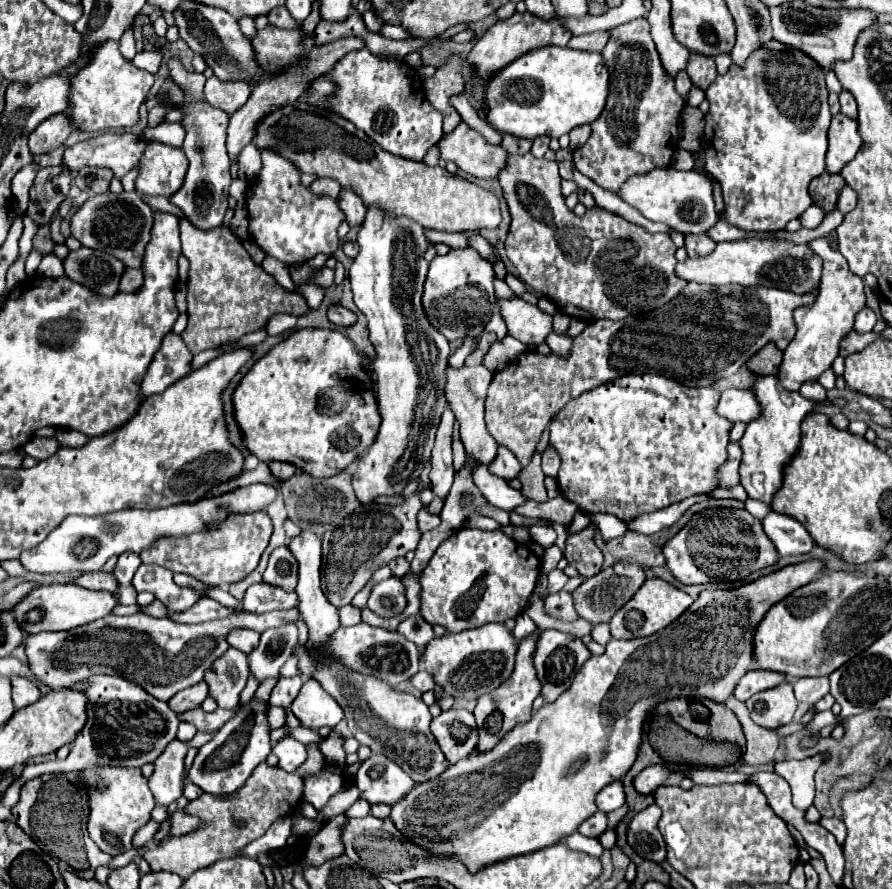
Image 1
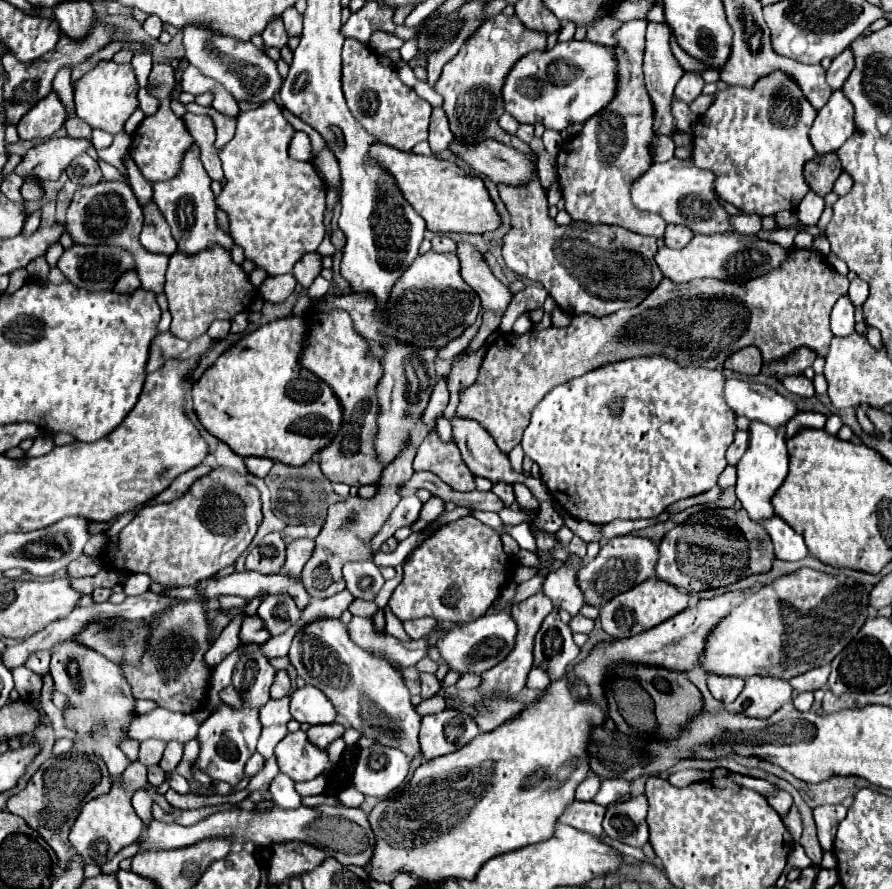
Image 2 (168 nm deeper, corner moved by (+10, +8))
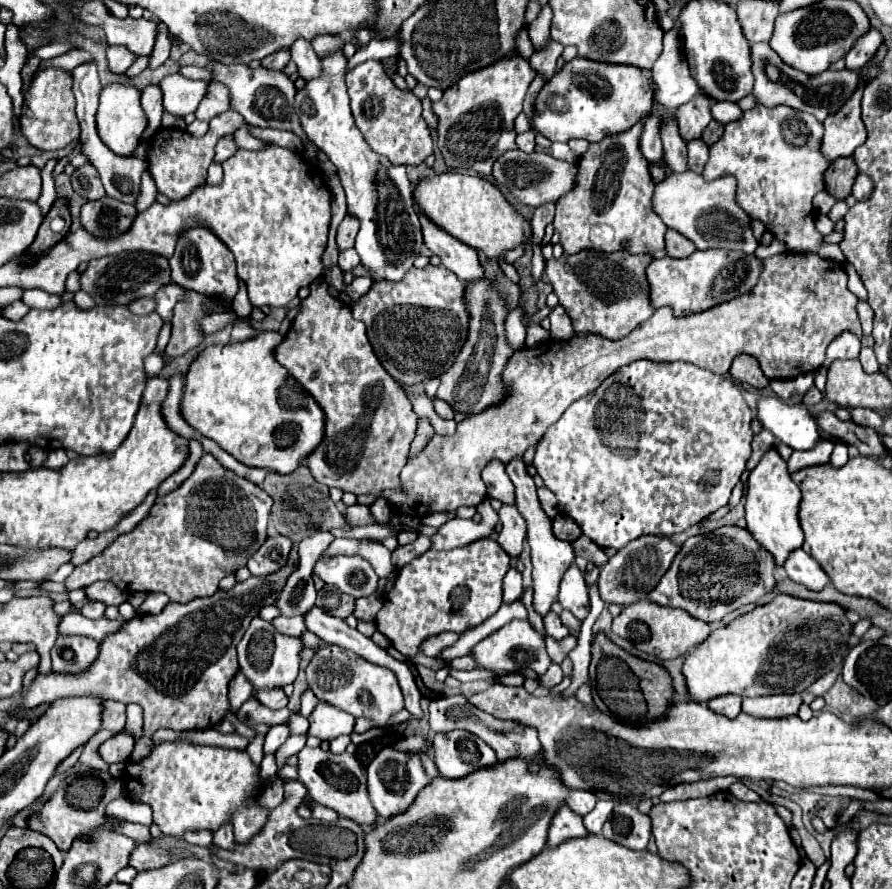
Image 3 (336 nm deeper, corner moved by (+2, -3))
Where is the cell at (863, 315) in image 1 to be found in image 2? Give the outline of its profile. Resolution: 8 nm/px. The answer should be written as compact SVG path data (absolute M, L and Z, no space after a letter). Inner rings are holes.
M844 294L834 304L834 310L832 310L832 316L830 316L830 328L832 328L834 336L850 336L854 332L854 324L856 324L854 304L852 304L850 296Z

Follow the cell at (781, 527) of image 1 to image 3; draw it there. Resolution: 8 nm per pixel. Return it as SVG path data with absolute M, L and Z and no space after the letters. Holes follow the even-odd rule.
M802 549L790 553L790 559L786 561L784 569L792 581L796 581L812 591L822 591L826 587L826 583L830 581L828 575L824 573L824 569L818 565L818 561L814 561Z

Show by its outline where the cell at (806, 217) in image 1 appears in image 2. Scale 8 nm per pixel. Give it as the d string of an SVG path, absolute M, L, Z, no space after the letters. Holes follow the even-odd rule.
M808 192L796 208L796 214L798 214L800 222L808 224L808 226L814 226L822 212L824 212L824 198L814 194L814 192Z

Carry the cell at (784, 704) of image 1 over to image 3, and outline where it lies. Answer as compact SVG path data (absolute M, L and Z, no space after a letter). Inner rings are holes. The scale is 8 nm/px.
M798 693L792 695L768 695L768 697L744 697L742 711L752 717L766 717L766 719L782 719L796 715L802 705L802 697Z

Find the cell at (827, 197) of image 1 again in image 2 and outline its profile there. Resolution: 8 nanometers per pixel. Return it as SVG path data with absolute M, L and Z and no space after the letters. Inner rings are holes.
M836 154L814 156L804 166L804 178L806 178L810 190L820 196L826 196L832 190L840 172L842 172L842 166L840 166L840 160L836 158Z

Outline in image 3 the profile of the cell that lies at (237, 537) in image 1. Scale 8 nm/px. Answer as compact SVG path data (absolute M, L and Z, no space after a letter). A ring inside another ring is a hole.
M204 453L192 475L178 489L156 499L148 517L102 553L78 565L64 585L74 591L108 579L126 593L158 591L178 603L214 595L220 579L244 567L250 555L266 541L270 507L272 499L262 487L238 477L210 453Z

